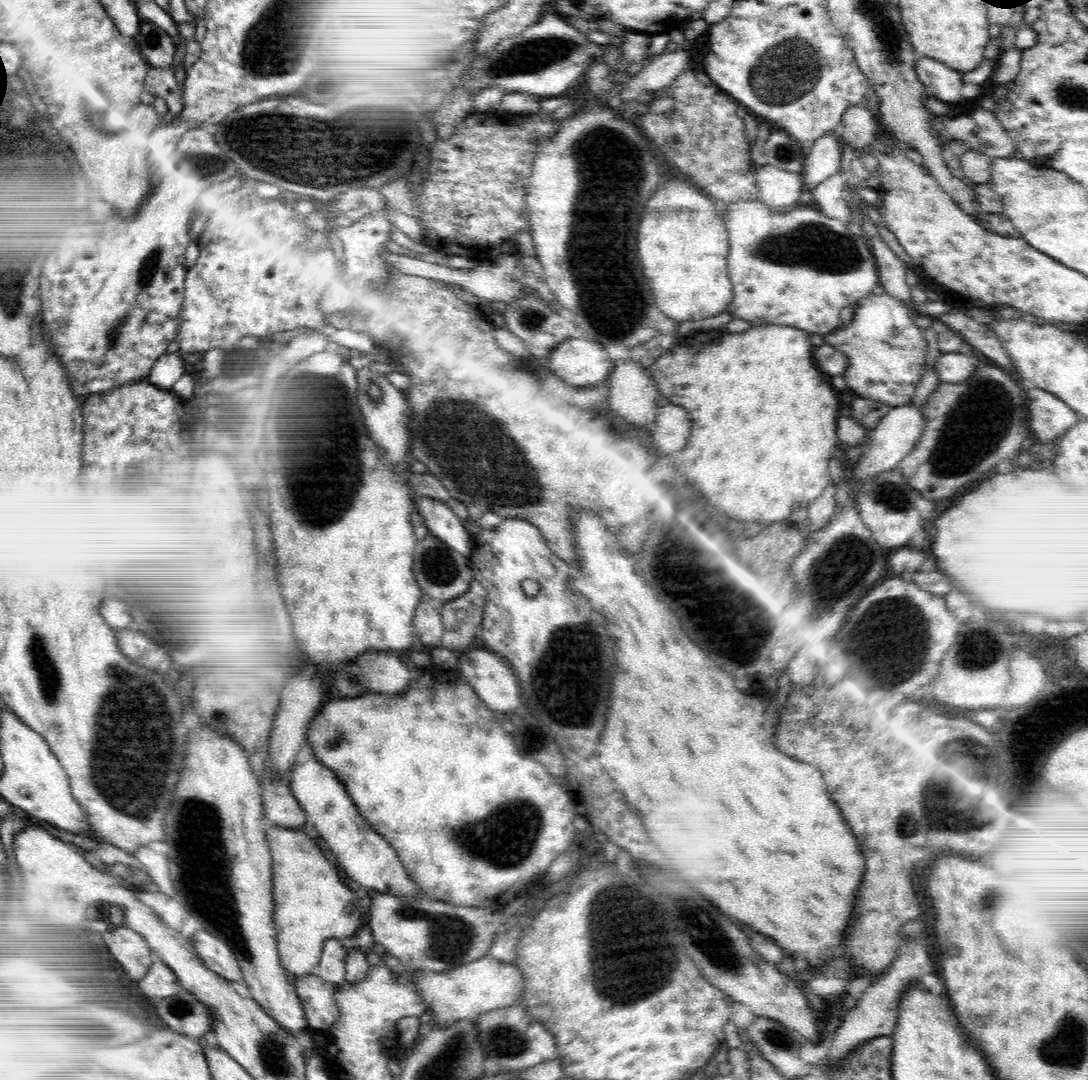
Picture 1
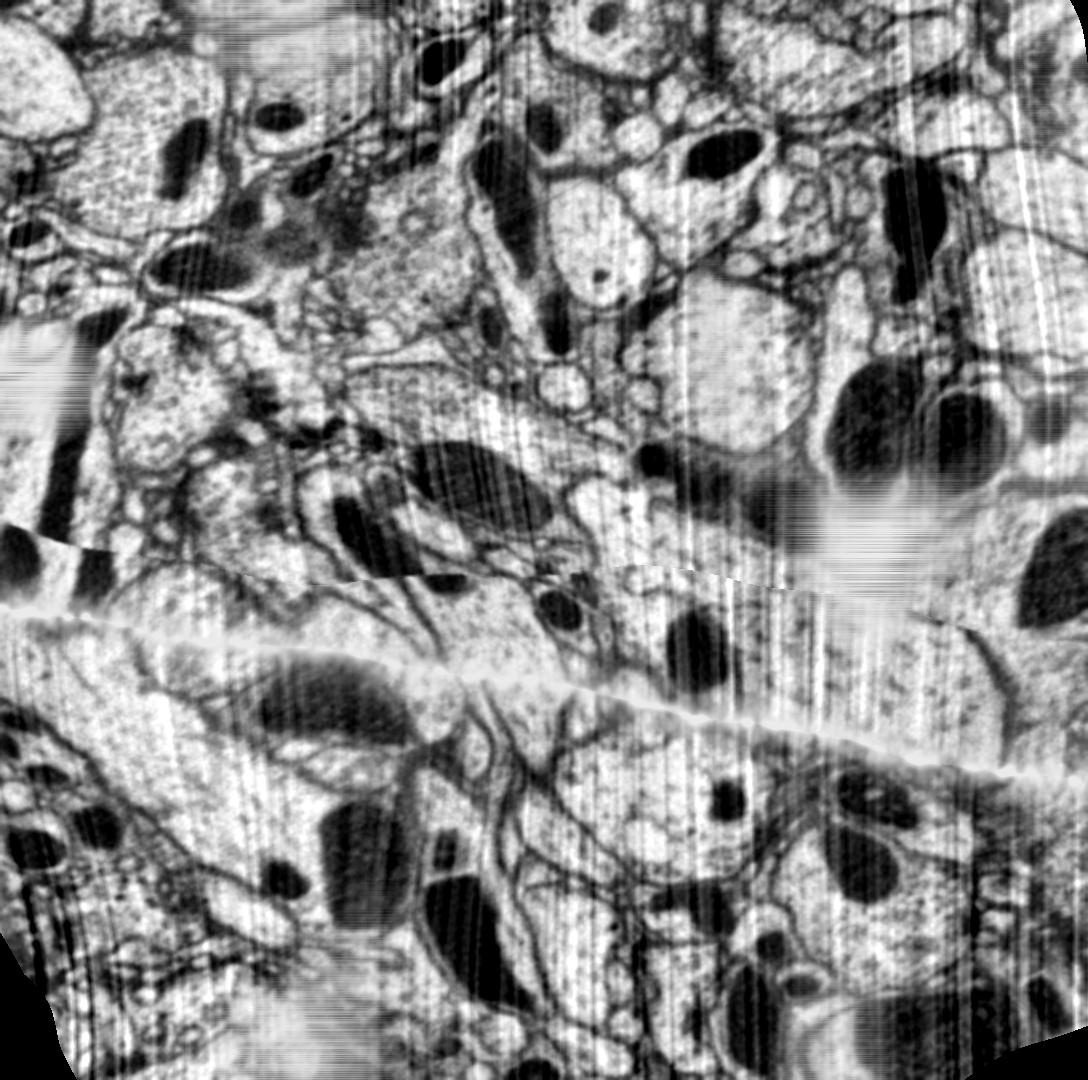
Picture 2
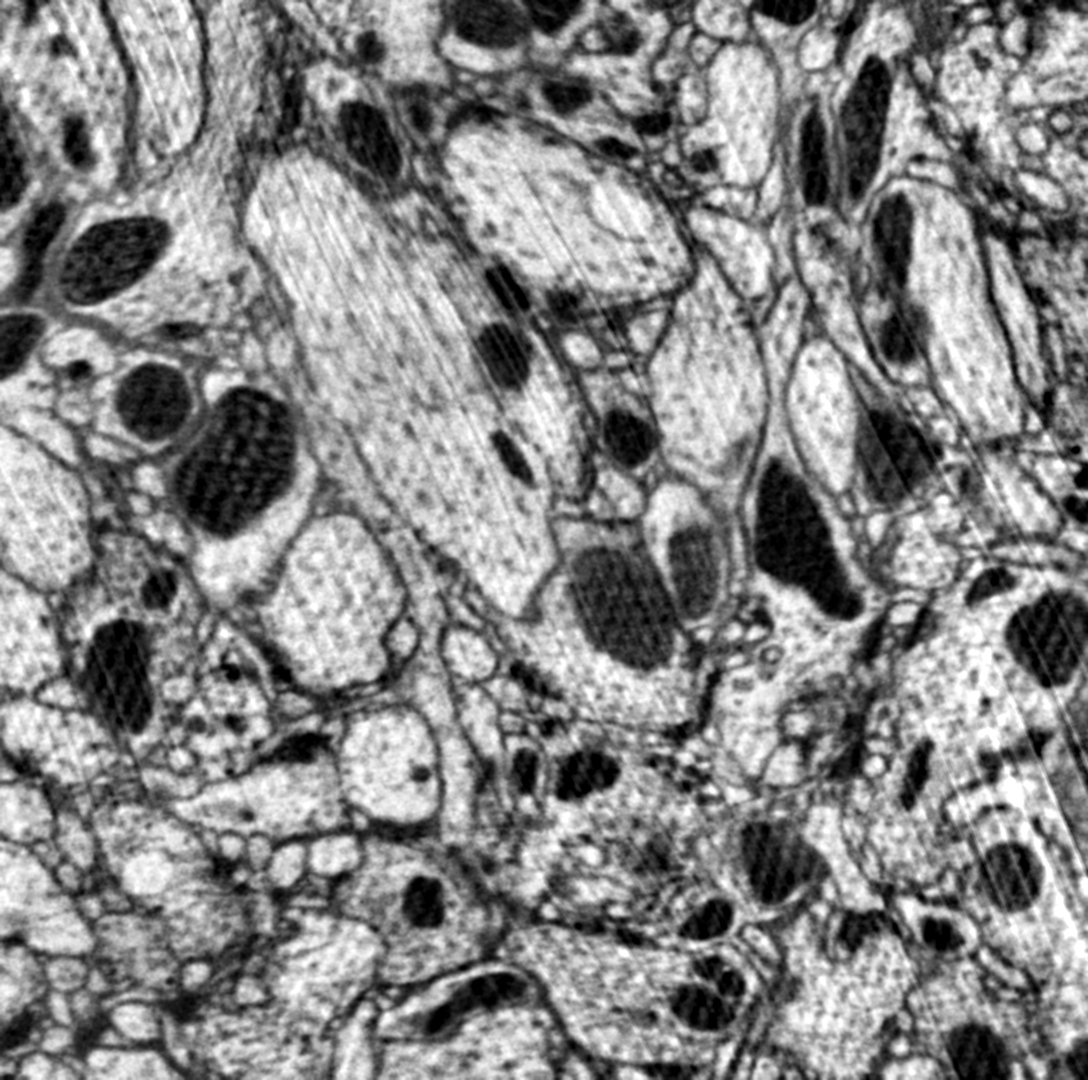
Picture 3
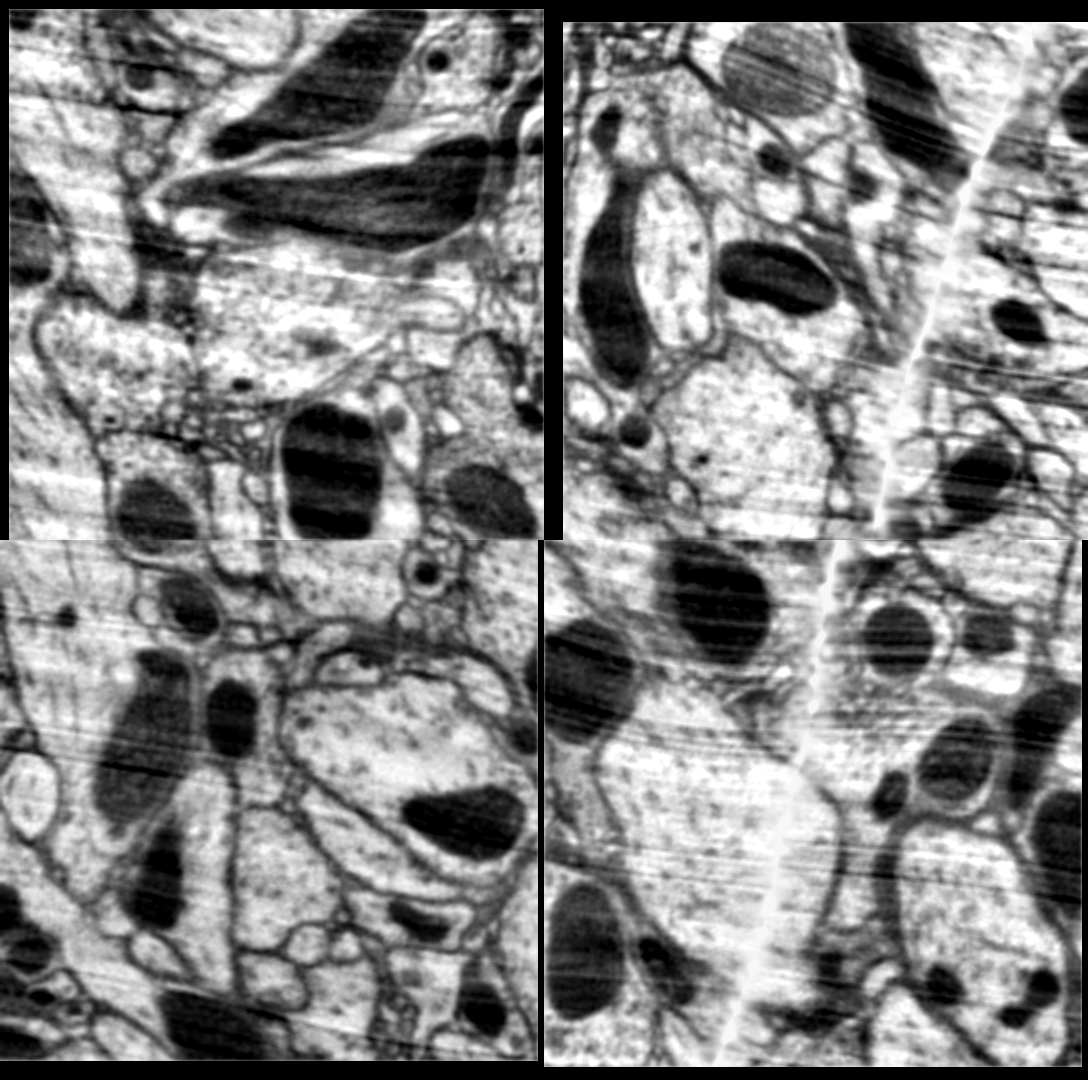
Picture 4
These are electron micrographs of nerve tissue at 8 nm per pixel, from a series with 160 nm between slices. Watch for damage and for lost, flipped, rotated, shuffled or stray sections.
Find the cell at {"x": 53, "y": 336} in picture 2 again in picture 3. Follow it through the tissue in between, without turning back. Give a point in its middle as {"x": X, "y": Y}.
{"x": 1021, "y": 793}

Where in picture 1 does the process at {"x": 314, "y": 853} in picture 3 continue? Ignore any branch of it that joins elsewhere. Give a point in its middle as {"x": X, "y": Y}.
{"x": 780, "y": 190}

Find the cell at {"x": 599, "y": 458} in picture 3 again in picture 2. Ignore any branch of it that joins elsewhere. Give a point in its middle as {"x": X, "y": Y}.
{"x": 504, "y": 560}

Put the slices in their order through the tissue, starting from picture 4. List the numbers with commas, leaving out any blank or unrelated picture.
4, 1, 2, 3

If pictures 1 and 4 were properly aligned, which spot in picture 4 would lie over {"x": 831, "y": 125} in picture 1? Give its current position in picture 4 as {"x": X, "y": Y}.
{"x": 828, "y": 154}

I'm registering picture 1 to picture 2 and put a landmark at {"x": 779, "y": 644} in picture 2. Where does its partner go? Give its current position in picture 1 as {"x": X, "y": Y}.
{"x": 646, "y": 732}

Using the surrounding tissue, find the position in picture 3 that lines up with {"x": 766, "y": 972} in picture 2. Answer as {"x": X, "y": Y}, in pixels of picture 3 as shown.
{"x": 508, "y": 19}

